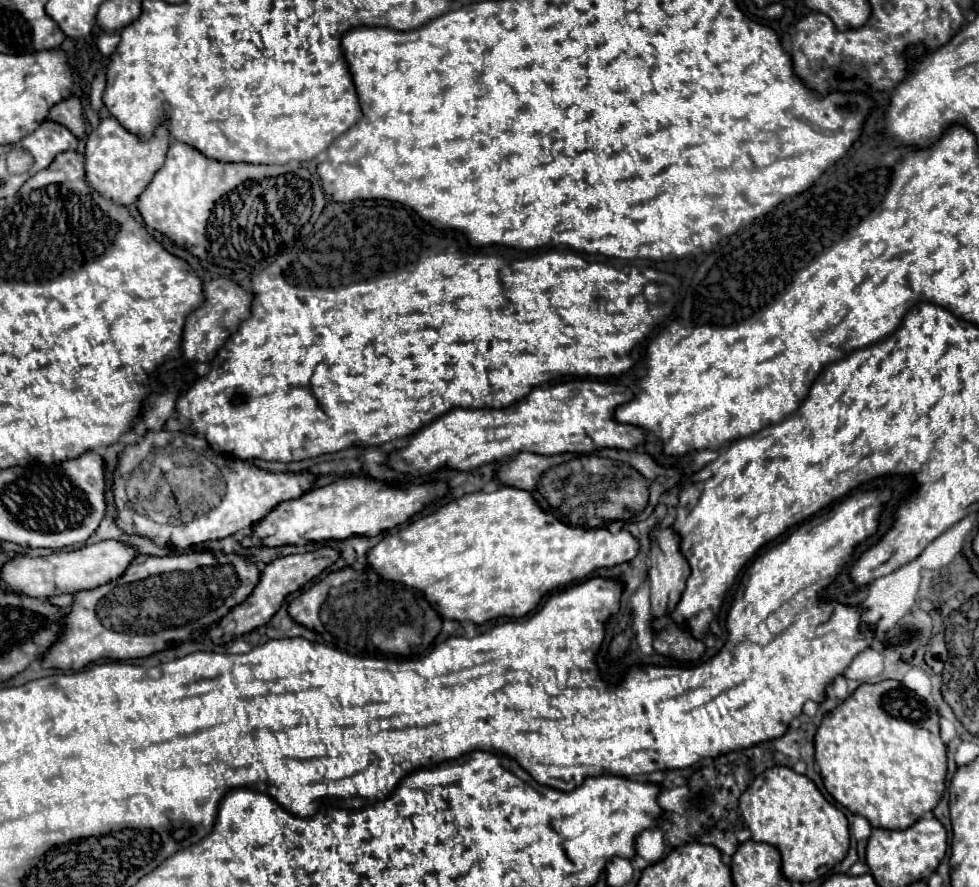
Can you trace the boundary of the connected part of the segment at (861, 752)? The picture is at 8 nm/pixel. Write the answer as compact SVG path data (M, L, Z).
M881 681L881 683L873 683L873 685L859 685L853 695L843 701L841 705L837 705L833 711L829 711L815 735L815 761L821 767L821 777L823 783L827 787L827 791L833 795L833 799L837 803L841 803L845 809L849 809L855 815L865 817L873 827L883 827L883 829L907 829L909 825L913 825L917 819L921 819L925 813L933 811L937 807L937 803L941 801L943 793L945 793L945 777L947 777L947 747L941 741L939 735L939 713L929 707L917 693L913 693L911 689L903 687L903 683L899 681Z

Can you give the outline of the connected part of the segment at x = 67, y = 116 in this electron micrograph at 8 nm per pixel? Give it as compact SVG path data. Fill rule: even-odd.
M75 93L71 97L59 101L57 105L53 105L53 109L49 111L47 119L65 125L77 139L81 139L85 135L83 107L81 107L81 101L79 101L79 97Z

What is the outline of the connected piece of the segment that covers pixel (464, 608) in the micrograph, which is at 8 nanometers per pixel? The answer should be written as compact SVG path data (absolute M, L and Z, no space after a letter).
M501 487L491 493L469 493L441 505L431 515L411 521L405 529L385 535L375 547L367 551L367 565L387 581L403 583L411 589L425 593L425 599L433 609L437 609L443 621L473 621L483 625L499 617L525 617L531 613L541 597L549 591L561 589L569 583L581 581L595 569L607 569L625 561L631 561L639 551L637 539L621 529L619 533L609 533L601 529L569 527L557 521L553 515L543 513L533 501L531 493Z

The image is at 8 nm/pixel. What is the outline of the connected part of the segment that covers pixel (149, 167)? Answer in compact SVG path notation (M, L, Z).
M105 117L97 129L93 129L85 143L85 181L91 189L97 189L101 197L109 197L115 205L133 205L143 189L149 185L157 169L165 161L169 147L169 135L165 127L157 127L149 141L141 141L137 135L125 131L113 117Z

